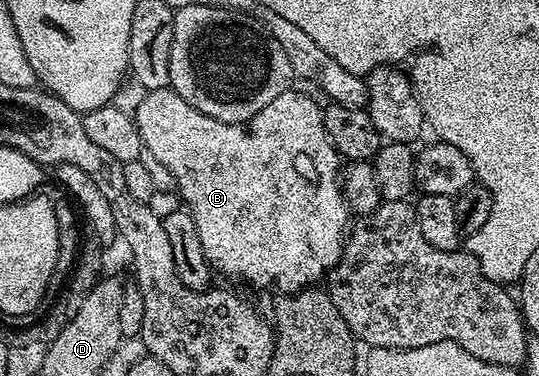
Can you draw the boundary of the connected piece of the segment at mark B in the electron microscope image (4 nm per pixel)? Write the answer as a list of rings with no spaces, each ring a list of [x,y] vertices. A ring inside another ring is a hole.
[[[172,87],[148,90],[135,114],[144,152],[150,153],[156,164],[162,165],[173,174],[176,181],[176,192],[184,208],[188,209],[195,219],[195,231],[199,231],[199,243],[203,243],[203,255],[207,255],[210,266],[216,272],[218,269],[219,272],[235,277],[239,281],[246,281],[247,284],[254,285],[257,289],[269,289],[274,285],[275,288],[281,289],[277,291],[282,294],[296,293],[299,289],[316,286],[320,282],[317,280],[320,277],[322,280],[336,265],[341,258],[343,242],[347,236],[347,226],[350,224],[349,213],[351,214],[350,206],[342,190],[342,182],[339,180],[339,171],[337,175],[337,168],[343,165],[343,158],[337,152],[332,137],[325,129],[325,115],[322,106],[317,106],[305,93],[293,92],[286,91],[283,95],[279,95],[279,99],[271,99],[271,103],[267,103],[267,107],[259,111],[259,115],[255,115],[244,125],[225,125],[213,117],[203,115],[195,107],[187,104]]]

